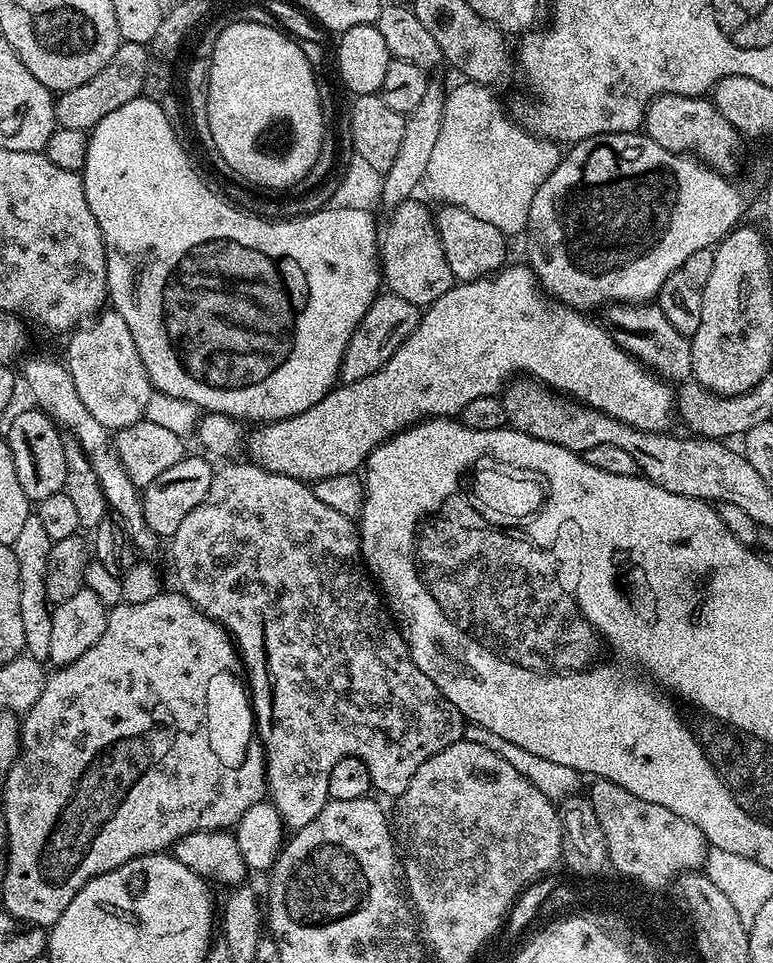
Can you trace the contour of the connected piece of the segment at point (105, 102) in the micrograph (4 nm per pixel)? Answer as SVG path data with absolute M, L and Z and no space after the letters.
M122 42L117 48L114 58L94 74L82 86L74 86L74 90L66 90L55 97L56 123L59 127L70 130L88 132L100 122L110 110L118 110L118 106L126 106L126 102L137 99L142 93L142 82L146 78L146 66L150 52L145 45Z

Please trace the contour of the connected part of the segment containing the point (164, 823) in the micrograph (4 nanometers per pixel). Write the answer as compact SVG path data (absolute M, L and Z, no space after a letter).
M162 590L157 596L150 598L146 602L138 602L137 604L121 602L117 604L108 613L106 630L102 630L102 638L98 638L98 642L94 642L94 646L90 646L90 650L86 650L86 654L82 654L74 662L57 667L52 671L47 673L44 689L38 698L38 702L34 702L34 706L30 706L30 710L23 713L20 726L21 750L16 755L16 760L13 764L6 769L5 776L8 777L4 780L4 809L2 809L2 815L6 820L6 834L8 835L8 865L4 873L2 873L2 880L4 880L3 911L7 915L14 917L15 920L23 920L25 924L31 924L45 930L51 929L52 925L58 922L62 910L66 910L66 906L70 906L70 898L74 898L74 894L78 894L78 890L82 890L82 886L86 886L86 882L90 882L94 878L98 878L102 874L106 874L110 870L114 870L118 866L122 866L139 856L163 853L165 850L175 846L186 834L218 832L231 829L240 821L242 814L246 814L246 810L250 810L252 804L261 803L266 796L266 785L264 783L264 746L260 743L259 739L254 738L256 736L256 721L252 714L250 693L245 681L242 679L241 673L238 671L236 645L232 637L215 620L211 620L209 616L204 615L199 608L196 608L191 601L186 599L183 592L179 590L173 590L173 592Z

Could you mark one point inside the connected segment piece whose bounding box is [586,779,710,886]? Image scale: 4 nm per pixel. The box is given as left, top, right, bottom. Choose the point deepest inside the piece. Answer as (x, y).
(653, 843)

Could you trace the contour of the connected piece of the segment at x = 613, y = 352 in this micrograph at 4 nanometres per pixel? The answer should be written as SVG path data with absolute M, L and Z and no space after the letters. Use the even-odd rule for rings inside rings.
M509 263L507 266L501 268L499 272L493 272L491 276L483 276L481 280L466 280L453 283L452 288L446 290L446 294L442 294L442 298L438 298L433 304L429 304L423 309L414 334L410 334L410 338L406 338L406 342L402 342L402 346L398 346L398 350L394 350L392 357L374 374L370 374L358 382L350 382L349 384L341 383L339 386L333 388L332 391L327 392L317 404L310 406L310 410L302 410L302 414L294 414L285 420L273 420L271 422L261 423L259 427L257 427L260 429L258 429L253 436L251 433L246 440L248 452L252 455L249 456L251 463L257 464L260 468L265 468L271 472L286 474L290 478L303 480L305 482L315 482L322 478L330 478L334 474L356 472L357 469L367 461L368 455L370 455L379 444L385 444L388 439L404 431L405 428L410 428L413 424L420 423L421 420L459 417L462 409L465 408L469 402L474 402L474 398L497 395L517 374L527 374L529 377L535 378L539 383L551 388L552 391L559 392L579 403L587 404L589 408L598 410L610 418L618 418L618 422L626 422L630 426L634 426L643 432L668 432L669 429L671 429L672 420L674 424L674 413L676 410L676 392L674 391L673 385L665 380L664 377L656 375L656 373L646 365L639 363L625 348L618 346L618 342L614 342L614 338L610 335L608 329L604 327L603 323L596 321L595 324L595 322L588 317L591 315L570 308L568 305L559 303L545 295L541 289L539 280L536 279L536 275L532 273L532 269L527 263L511 264L512 263ZM608 364L625 364L628 368L633 367L633 374L641 376L644 380L631 380L630 377L624 376L624 372L620 368L608 369Z

